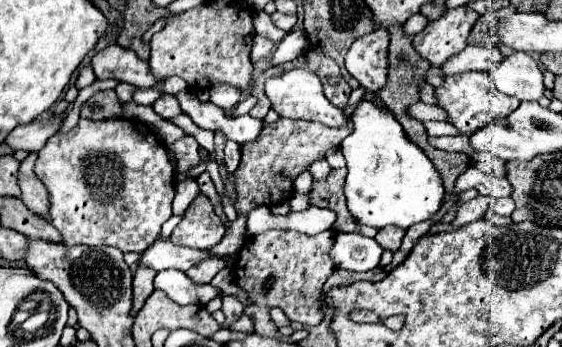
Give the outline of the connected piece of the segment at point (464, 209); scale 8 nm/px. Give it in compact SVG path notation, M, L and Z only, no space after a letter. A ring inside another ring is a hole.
M476 196L474 200L464 202L458 208L458 214L452 220L452 226L454 228L462 228L462 226L466 226L466 224L470 224L470 222L474 222L478 218L484 218L484 212L488 210L490 202L492 202L492 198L488 198L488 196Z

